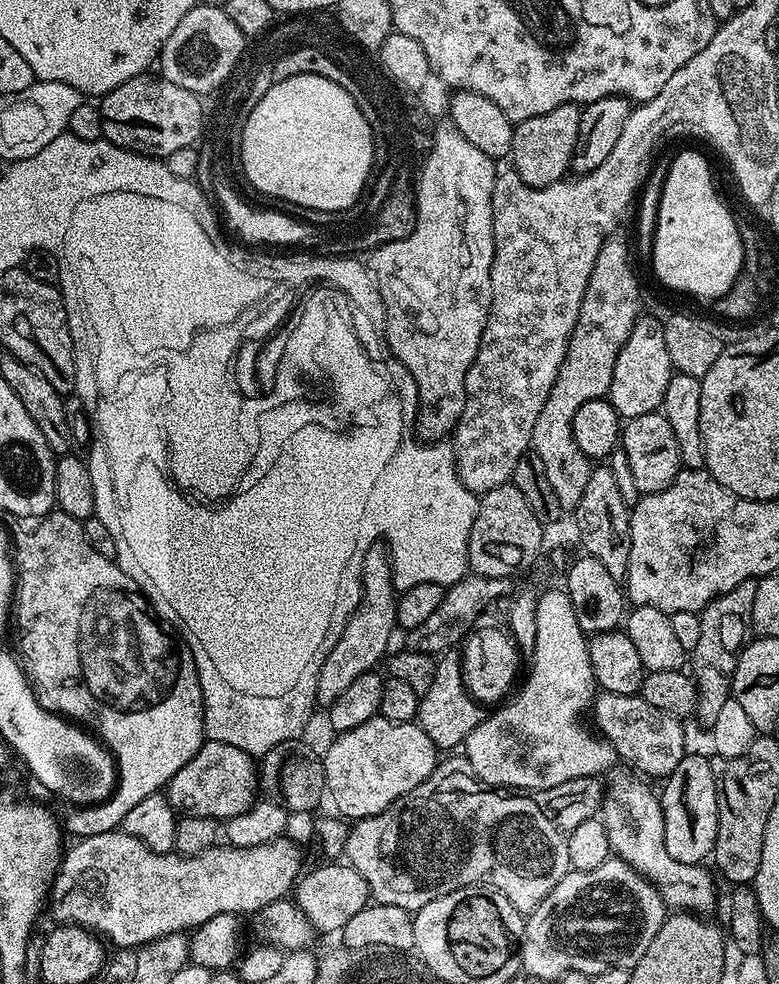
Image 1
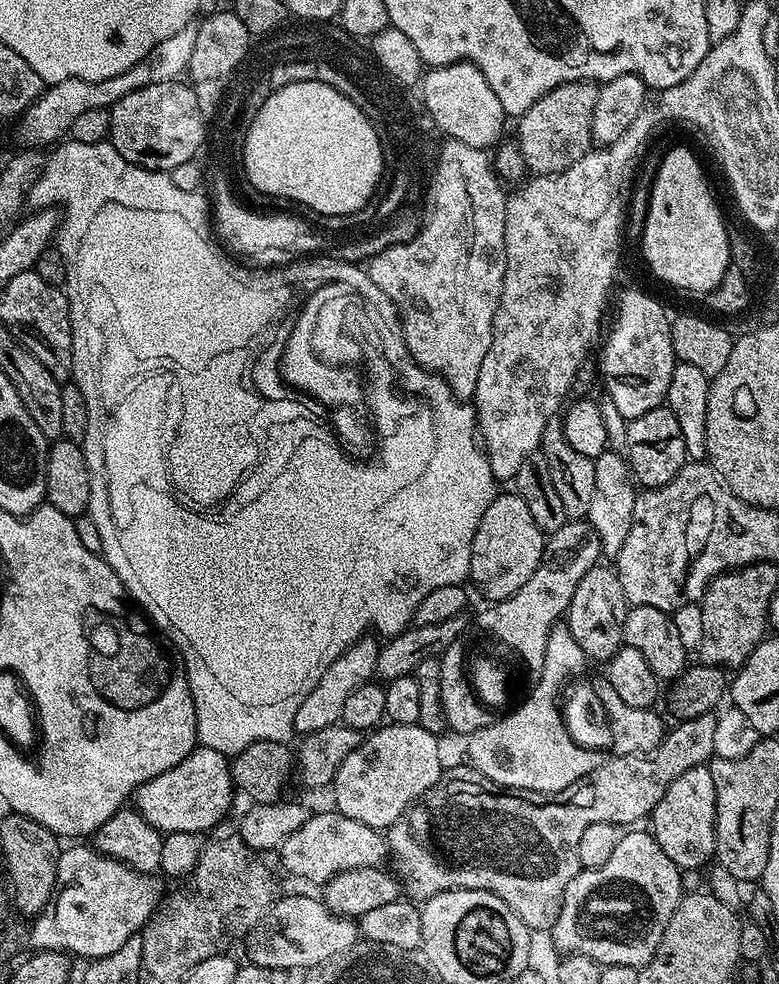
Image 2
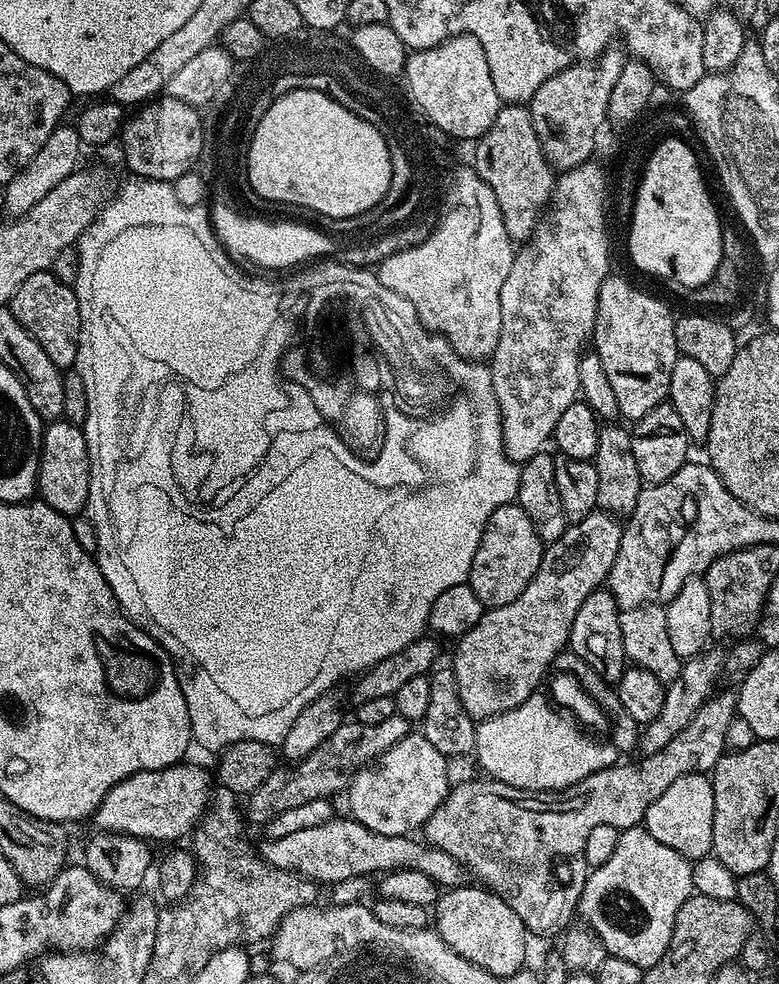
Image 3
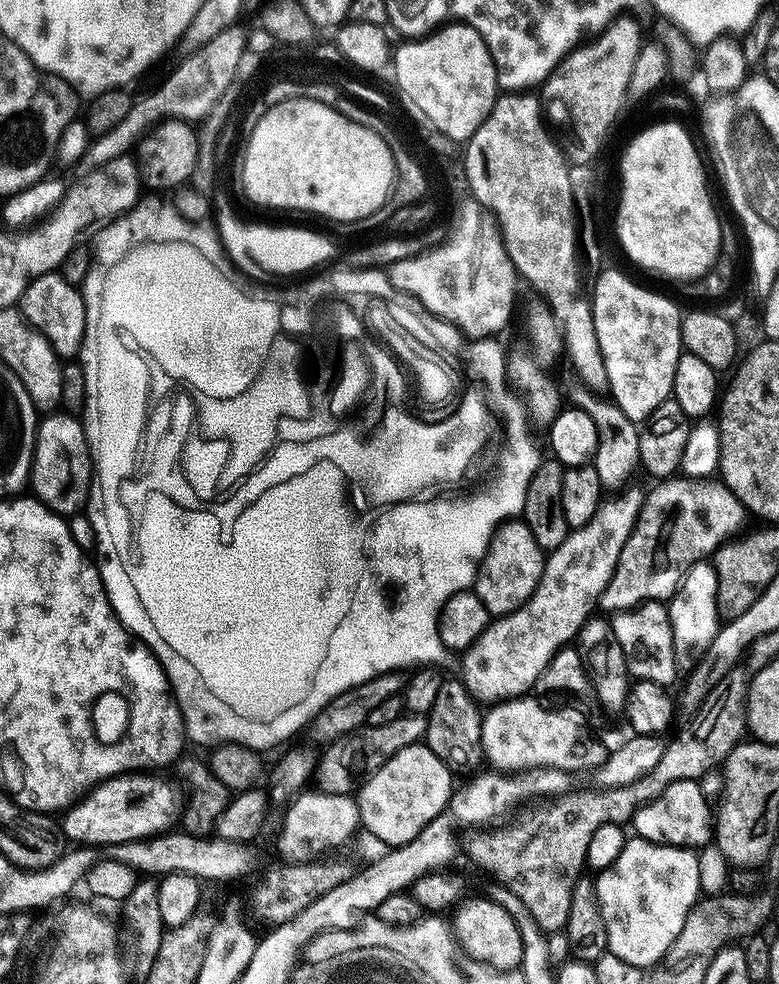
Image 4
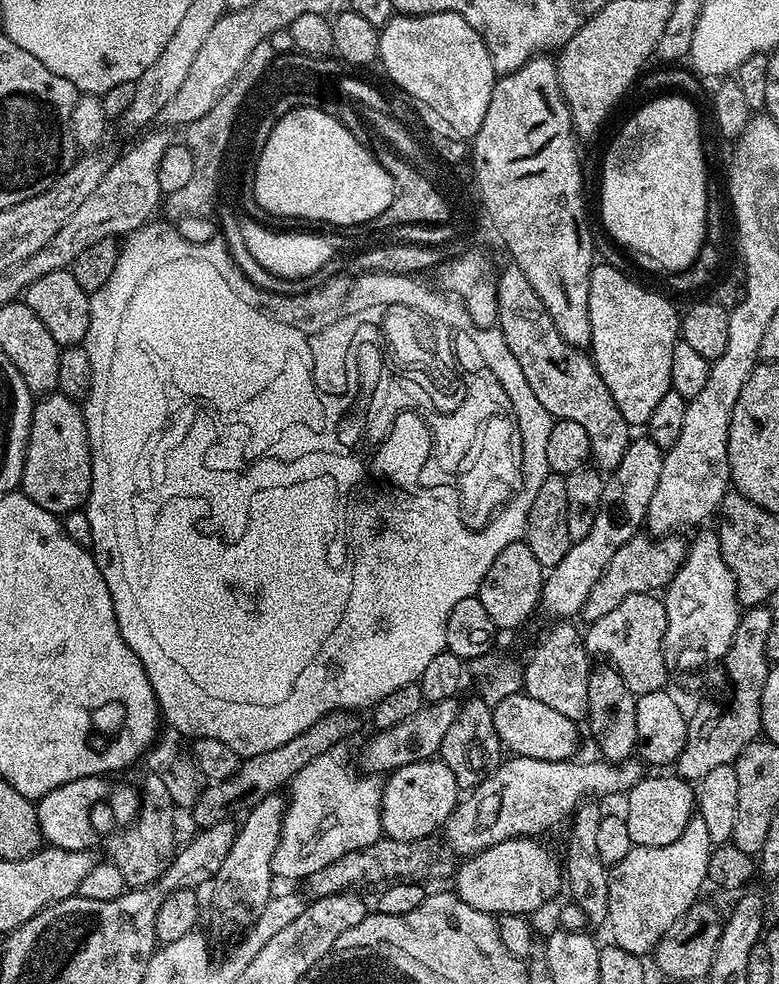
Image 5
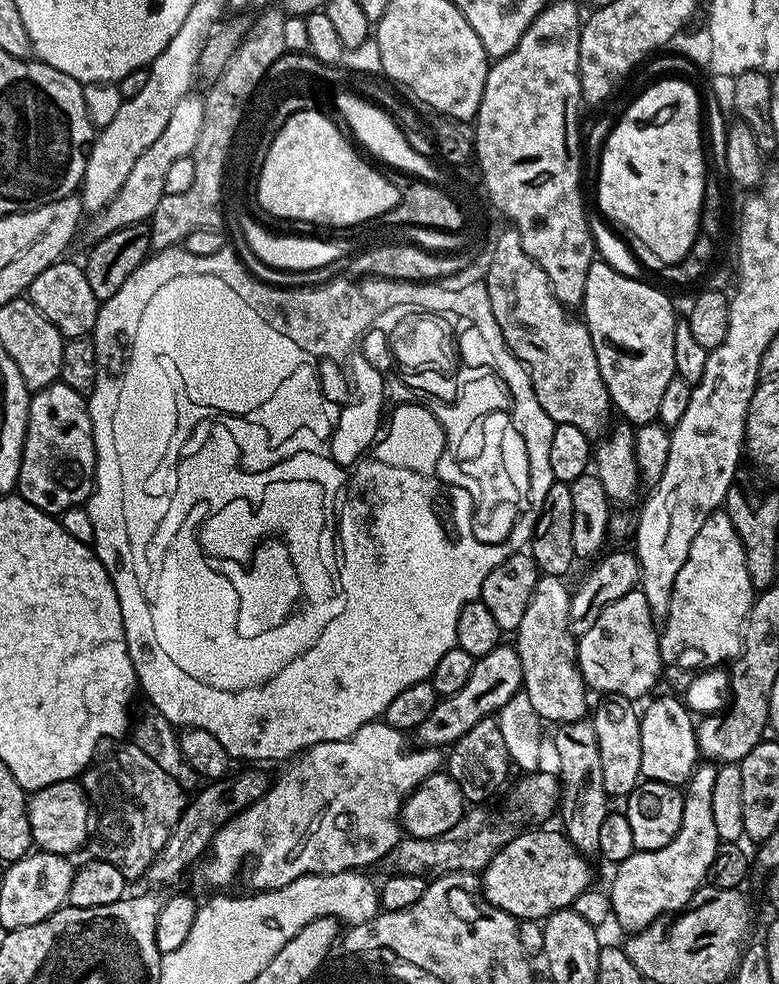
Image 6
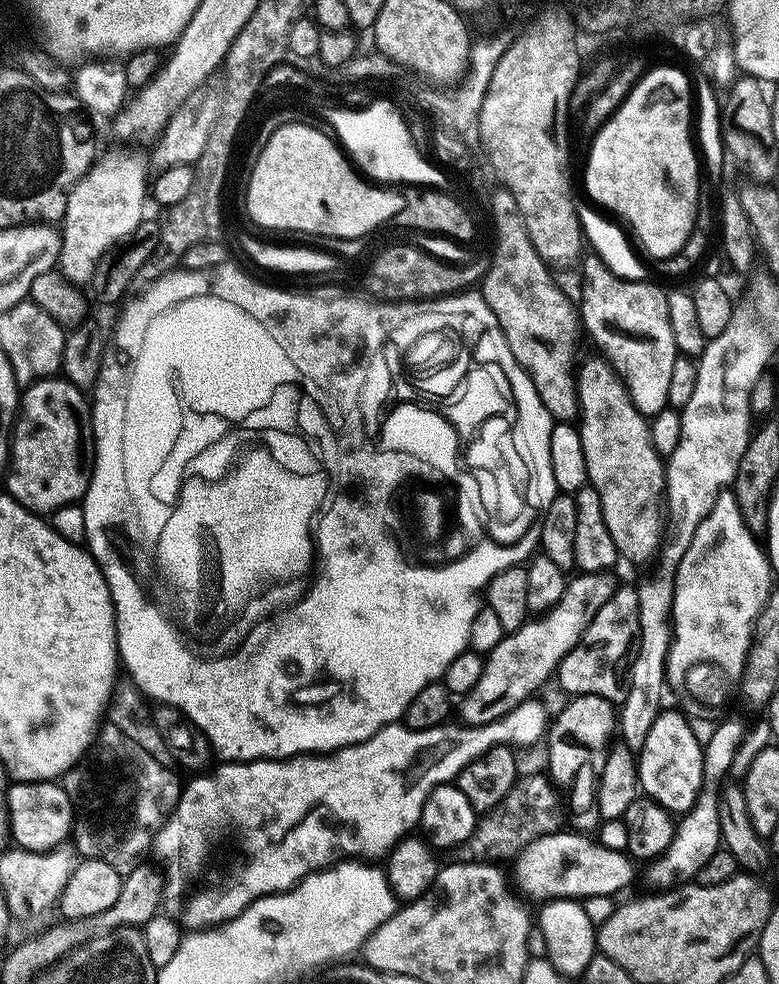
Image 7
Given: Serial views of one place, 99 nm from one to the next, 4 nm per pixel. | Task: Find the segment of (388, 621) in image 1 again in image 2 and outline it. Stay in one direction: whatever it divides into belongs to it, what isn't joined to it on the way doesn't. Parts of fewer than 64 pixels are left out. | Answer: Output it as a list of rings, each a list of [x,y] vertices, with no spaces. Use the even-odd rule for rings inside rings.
[[[365,634],[358,642],[354,642],[338,658],[326,666],[326,671],[322,673],[322,678],[306,694],[302,706],[298,706],[298,714],[294,714],[293,729],[297,733],[307,734],[318,730],[326,730],[326,726],[340,723],[342,706],[358,686],[369,683],[376,676],[376,663],[380,653],[381,641],[375,635]],[[373,636],[373,637],[372,637]],[[376,639],[376,640],[375,640]]]

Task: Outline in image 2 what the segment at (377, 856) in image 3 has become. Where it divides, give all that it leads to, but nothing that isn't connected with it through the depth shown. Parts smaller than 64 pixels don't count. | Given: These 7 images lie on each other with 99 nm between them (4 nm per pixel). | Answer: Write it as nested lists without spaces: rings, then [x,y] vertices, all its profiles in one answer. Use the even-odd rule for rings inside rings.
[[[335,810],[309,815],[306,823],[284,839],[278,849],[286,871],[317,886],[326,884],[330,878],[346,870],[381,867],[389,854],[387,837],[381,831]]]

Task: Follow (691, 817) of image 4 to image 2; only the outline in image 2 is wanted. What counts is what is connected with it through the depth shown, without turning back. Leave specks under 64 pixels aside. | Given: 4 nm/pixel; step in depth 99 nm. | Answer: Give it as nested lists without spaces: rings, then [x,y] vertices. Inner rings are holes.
[[[711,767],[691,768],[686,770],[686,774],[678,774],[678,778],[670,782],[670,790],[662,794],[662,802],[654,806],[650,823],[652,837],[656,839],[658,846],[662,846],[662,854],[666,854],[670,862],[674,862],[681,870],[703,869],[703,864],[716,855],[716,787]]]

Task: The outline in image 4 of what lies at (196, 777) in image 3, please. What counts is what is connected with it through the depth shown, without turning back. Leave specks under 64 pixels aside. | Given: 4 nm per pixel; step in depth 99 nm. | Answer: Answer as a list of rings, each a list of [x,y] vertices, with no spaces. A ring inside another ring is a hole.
[[[144,770],[126,772],[123,776],[112,776],[97,784],[95,788],[84,793],[75,804],[63,813],[62,832],[80,846],[111,846],[118,843],[128,843],[131,840],[145,841],[167,833],[172,823],[179,821],[182,816],[182,792],[168,780],[163,780],[160,774],[149,774]]]

